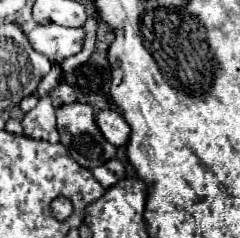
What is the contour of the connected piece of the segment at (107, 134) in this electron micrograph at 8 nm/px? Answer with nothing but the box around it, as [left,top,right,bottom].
[96,110,130,146]

